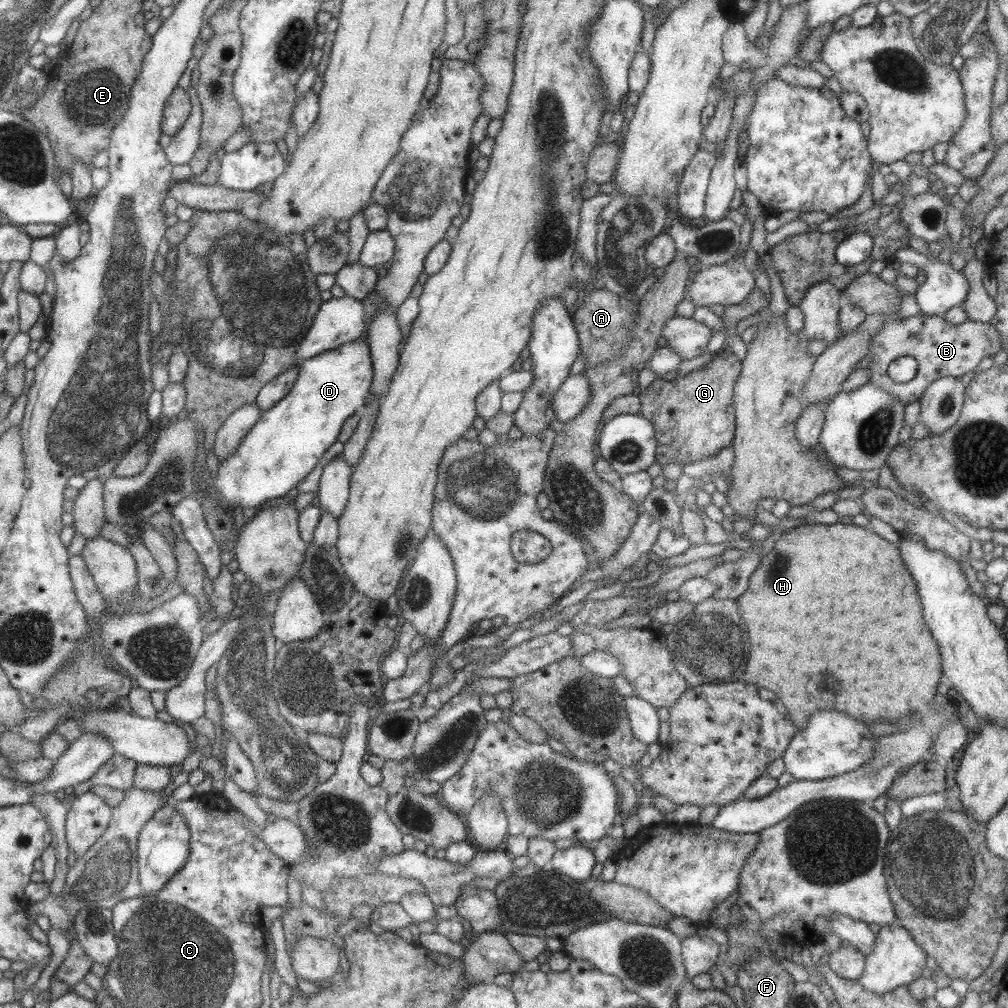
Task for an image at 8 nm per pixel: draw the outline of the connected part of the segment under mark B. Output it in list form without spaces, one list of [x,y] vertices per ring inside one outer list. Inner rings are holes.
[[[917,313],[902,321],[894,317],[884,321],[882,327],[872,336],[868,344],[868,355],[871,355],[869,383],[877,388],[890,392],[904,405],[918,401],[930,382],[941,377],[960,377],[979,364],[986,356],[994,354],[1002,348],[1000,336],[995,327],[989,323],[975,322],[965,319],[963,322],[951,324],[943,320],[942,315],[929,316]],[[898,356],[912,356],[918,364],[915,376],[905,383],[895,382],[887,373],[887,365]]]

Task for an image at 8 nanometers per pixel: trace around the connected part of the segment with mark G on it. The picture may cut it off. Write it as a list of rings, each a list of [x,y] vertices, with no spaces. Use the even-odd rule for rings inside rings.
[[[722,343],[721,349],[714,353],[711,361],[706,365],[680,377],[677,376],[672,381],[663,380],[657,376],[645,388],[638,390],[639,414],[650,420],[654,428],[655,461],[661,468],[669,463],[677,463],[677,465],[683,466],[705,458],[715,457],[721,449],[732,445],[734,438],[732,388],[741,367],[741,361],[731,353],[731,349],[726,344]]]

